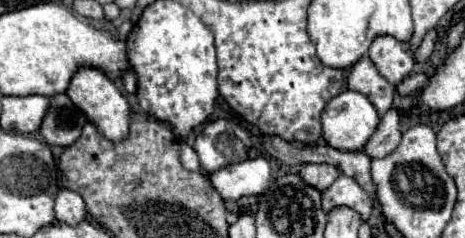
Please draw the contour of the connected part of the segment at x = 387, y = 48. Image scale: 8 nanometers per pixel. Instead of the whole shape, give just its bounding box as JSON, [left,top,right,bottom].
[369,35,415,85]

